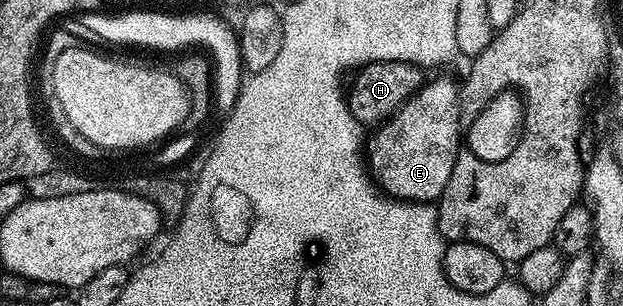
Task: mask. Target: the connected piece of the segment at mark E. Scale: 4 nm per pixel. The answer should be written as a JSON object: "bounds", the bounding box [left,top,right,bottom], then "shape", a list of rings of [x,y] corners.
{"bounds":[367,80,463,204],"shape":[[[433,80],[422,84],[417,95],[406,102],[395,115],[390,116],[384,124],[376,129],[373,141],[367,144],[367,167],[382,192],[386,195],[394,196],[397,200],[412,200],[418,204],[427,204],[440,200],[443,190],[447,186],[447,178],[451,178],[451,170],[455,170],[455,158],[457,153],[463,148],[463,125],[461,123],[461,101],[459,99],[459,88],[456,83],[452,84],[449,80]]]}

